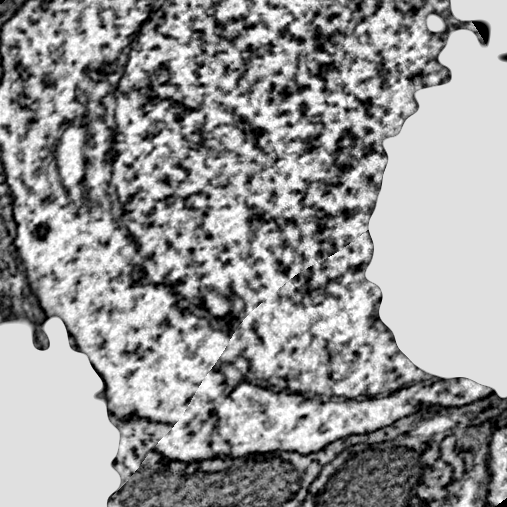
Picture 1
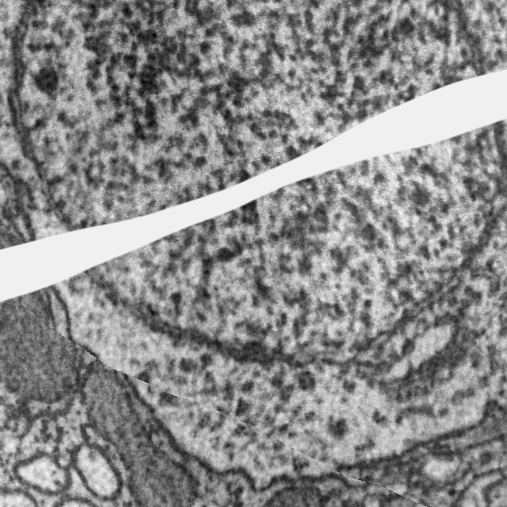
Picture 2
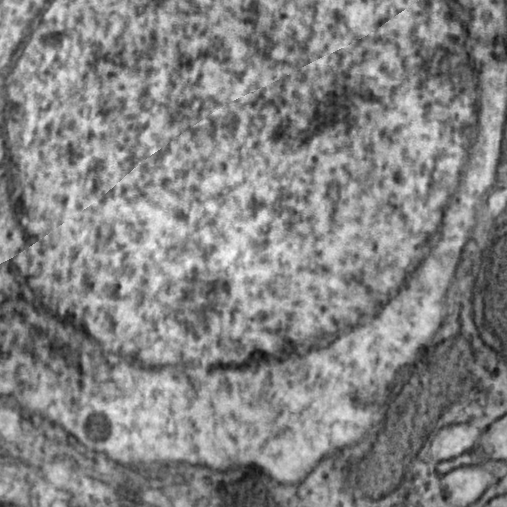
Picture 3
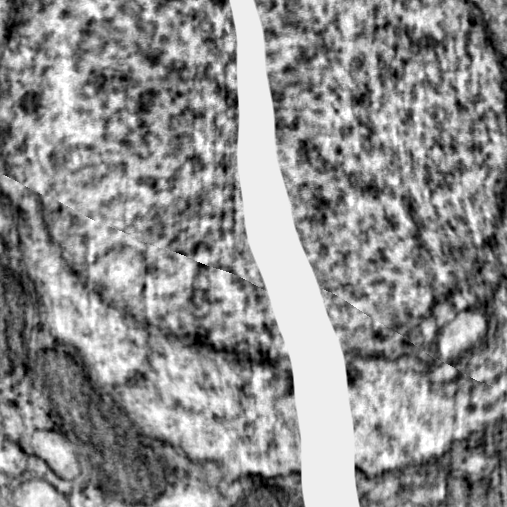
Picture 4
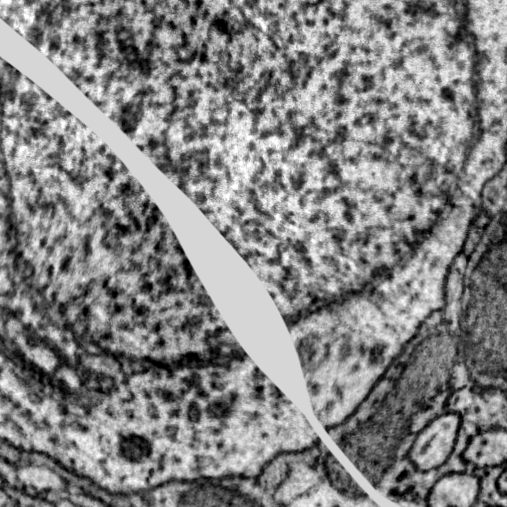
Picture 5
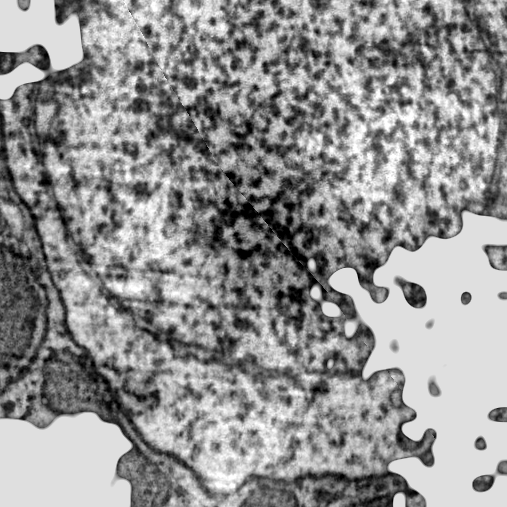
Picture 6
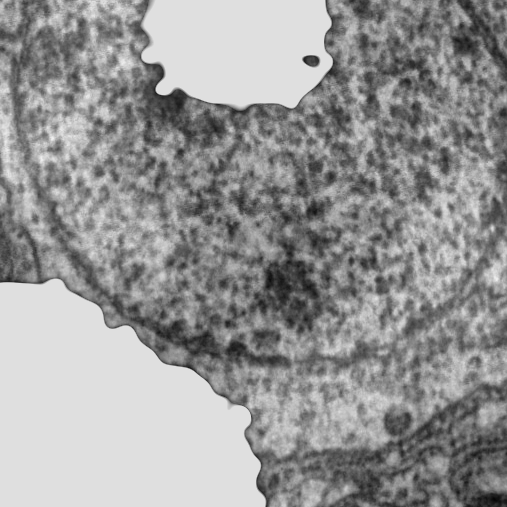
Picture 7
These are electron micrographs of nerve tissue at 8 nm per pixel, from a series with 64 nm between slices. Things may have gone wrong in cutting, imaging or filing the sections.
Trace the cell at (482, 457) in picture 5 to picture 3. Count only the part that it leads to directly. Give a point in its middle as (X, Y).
(502, 442)

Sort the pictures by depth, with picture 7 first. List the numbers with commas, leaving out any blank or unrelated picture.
7, 3, 6, 1, 4, 2, 5

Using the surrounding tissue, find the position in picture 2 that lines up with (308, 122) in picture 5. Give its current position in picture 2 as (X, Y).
(182, 103)

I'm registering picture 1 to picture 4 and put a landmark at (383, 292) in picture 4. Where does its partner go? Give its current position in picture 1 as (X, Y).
(156, 184)

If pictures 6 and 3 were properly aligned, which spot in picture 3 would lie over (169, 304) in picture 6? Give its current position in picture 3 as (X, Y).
(337, 296)

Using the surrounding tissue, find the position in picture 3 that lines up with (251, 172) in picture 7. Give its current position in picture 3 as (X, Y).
(245, 179)

